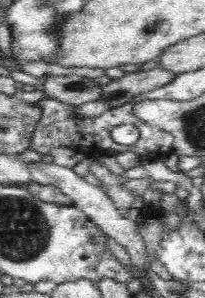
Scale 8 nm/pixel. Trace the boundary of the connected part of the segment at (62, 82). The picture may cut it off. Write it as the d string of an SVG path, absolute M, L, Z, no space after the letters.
M80 75L50 76L42 80L44 93L49 99L68 106L80 106L88 102L102 101L102 86Z

